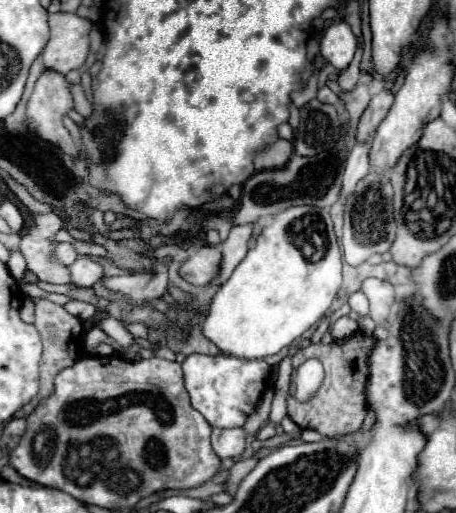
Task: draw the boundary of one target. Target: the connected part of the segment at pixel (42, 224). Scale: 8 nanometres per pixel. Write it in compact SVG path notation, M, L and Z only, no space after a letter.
M33 214L35 224L21 236L19 252L27 260L27 270L39 280L53 284L67 284L67 268L51 262L51 252L57 246L53 234L61 228L61 218L55 214Z

